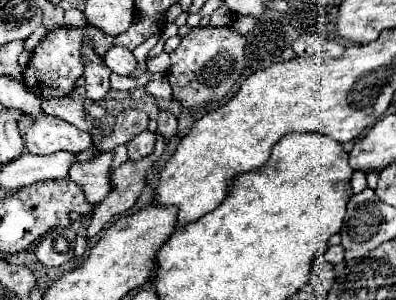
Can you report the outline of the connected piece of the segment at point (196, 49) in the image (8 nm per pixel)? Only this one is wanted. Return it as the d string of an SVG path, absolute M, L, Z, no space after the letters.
M213 26L193 28L181 40L179 48L169 54L171 56L171 66L169 66L167 78L169 78L169 84L173 88L173 100L177 100L183 108L195 108L195 106L205 106L205 104L219 102L223 96L227 96L243 74L245 60L247 60L245 58L245 44L247 44L245 36L237 34L235 30L231 30L227 26L221 26L221 28L213 28Z

